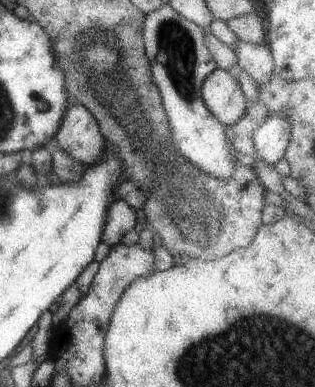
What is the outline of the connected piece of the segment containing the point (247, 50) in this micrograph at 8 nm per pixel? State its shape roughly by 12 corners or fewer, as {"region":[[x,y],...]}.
{"region":[[239,40],[239,68],[257,87],[271,80],[275,64],[266,44]]}

